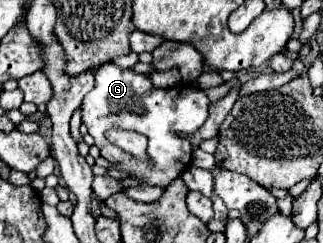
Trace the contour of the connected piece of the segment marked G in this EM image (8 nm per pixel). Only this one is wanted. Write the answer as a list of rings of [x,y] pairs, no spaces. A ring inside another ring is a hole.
[[[102,65],[96,71],[96,85],[94,89],[84,97],[82,101],[82,123],[88,127],[88,133],[94,137],[96,147],[100,149],[100,155],[112,163],[114,169],[128,173],[132,179],[138,179],[140,185],[162,185],[162,189],[166,189],[170,185],[172,179],[180,177],[182,171],[188,167],[190,159],[192,159],[192,141],[190,137],[204,125],[204,121],[208,119],[208,97],[204,95],[202,89],[192,89],[192,87],[172,87],[172,89],[154,89],[148,85],[150,79],[146,75],[138,75],[132,69],[120,69],[116,65]],[[118,127],[118,129],[138,129],[138,133],[148,137],[148,155],[154,161],[154,167],[150,167],[144,161],[134,159],[132,155],[128,155],[126,151],[122,151],[120,147],[112,145],[106,139],[106,131]]]

